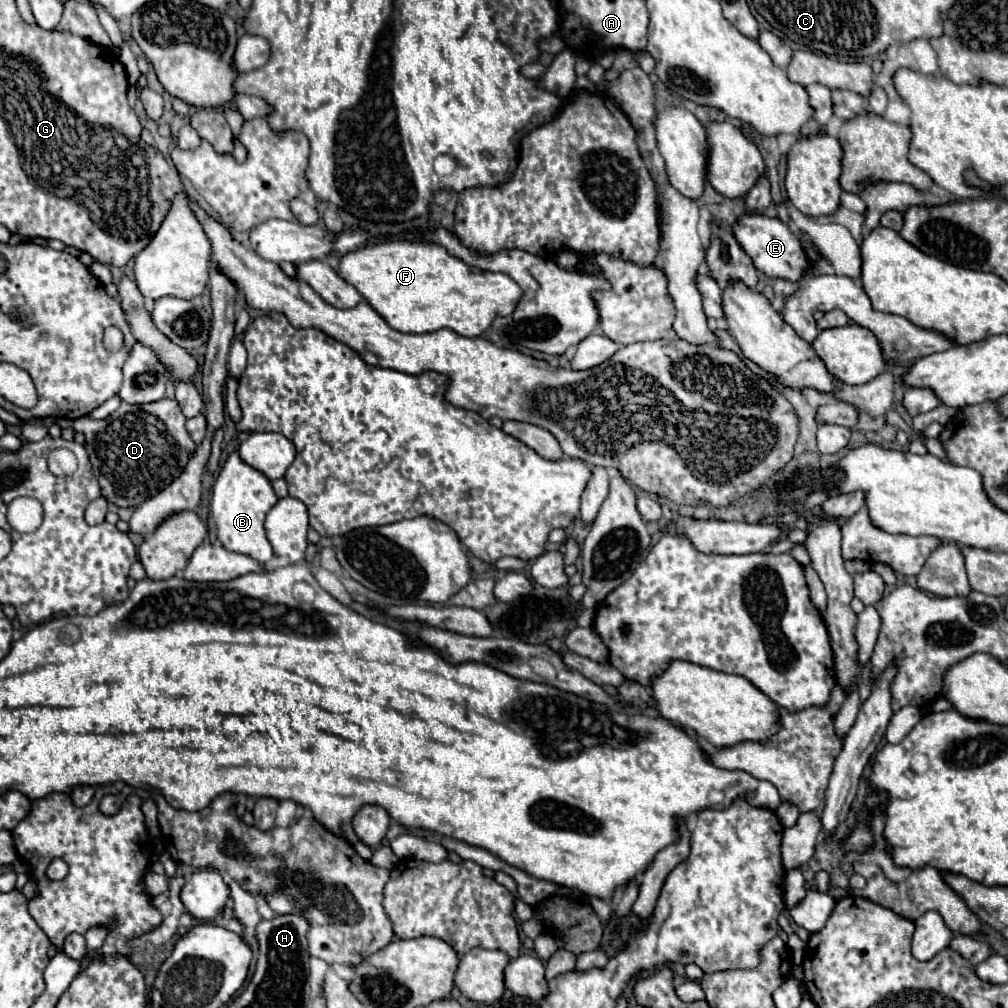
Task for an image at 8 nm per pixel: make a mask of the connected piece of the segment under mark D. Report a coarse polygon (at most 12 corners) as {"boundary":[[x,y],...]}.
{"boundary":[[176,400],[106,420],[42,418],[86,436],[102,496],[140,506],[196,444]]}

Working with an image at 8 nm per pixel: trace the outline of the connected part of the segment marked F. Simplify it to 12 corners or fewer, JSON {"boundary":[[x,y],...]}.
{"boundary":[[380,242],[338,274],[400,332],[480,336],[522,296],[440,244]]}

